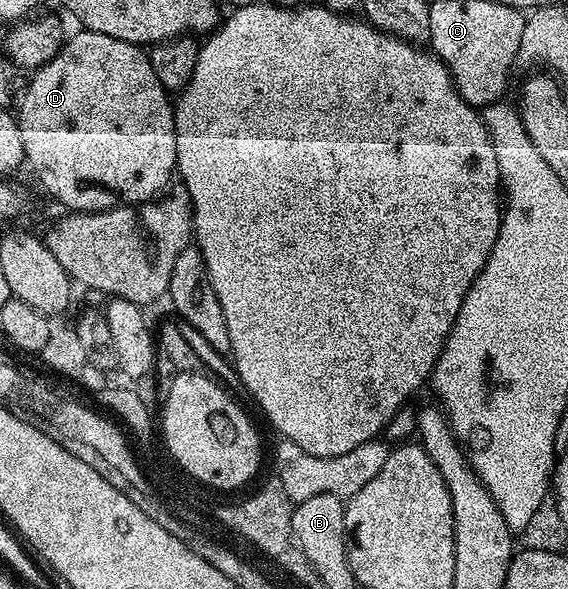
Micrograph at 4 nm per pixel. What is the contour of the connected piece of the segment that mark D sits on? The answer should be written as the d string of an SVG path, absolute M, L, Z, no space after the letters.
M79 29L65 39L62 47L37 70L29 75L30 83L26 86L26 95L22 98L22 107L16 110L22 147L26 153L25 161L30 162L38 182L70 212L97 212L112 210L116 206L136 206L139 202L148 202L158 197L171 185L176 174L178 157L176 156L176 132L174 131L174 108L171 95L162 87L160 80L156 80L156 72L152 72L149 53L141 46L133 46L130 42L116 40L112 36L104 36L100 32Z

